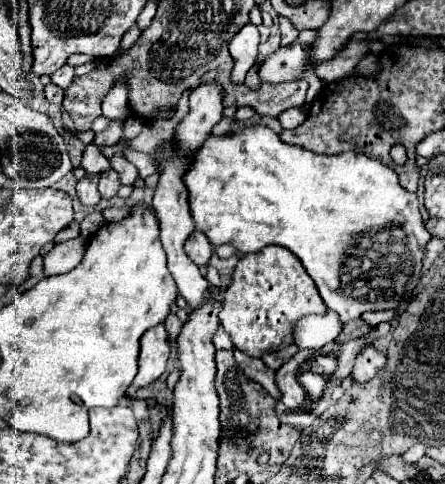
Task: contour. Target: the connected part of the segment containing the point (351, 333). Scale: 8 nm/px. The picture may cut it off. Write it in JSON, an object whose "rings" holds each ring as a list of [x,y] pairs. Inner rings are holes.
{"rings":[[[358,318],[358,320],[346,322],[346,324],[342,326],[340,336],[338,336],[334,342],[336,342],[336,344],[346,344],[346,342],[350,342],[350,340],[358,340],[358,338],[368,336],[372,330],[374,330],[374,326],[370,326],[370,324],[366,324],[364,320]]]}

